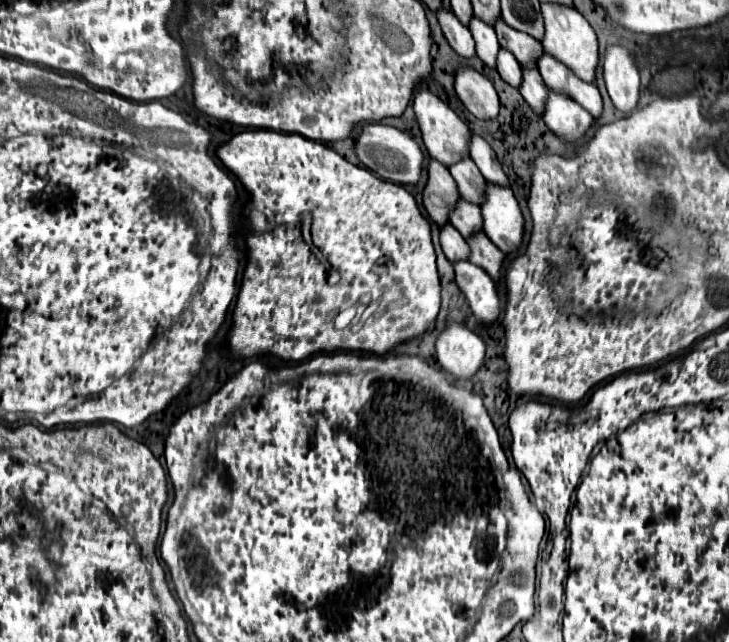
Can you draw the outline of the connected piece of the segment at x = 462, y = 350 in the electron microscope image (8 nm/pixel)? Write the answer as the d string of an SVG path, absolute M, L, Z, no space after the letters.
M447 320L435 340L437 362L457 378L471 378L483 364L485 344L465 324Z

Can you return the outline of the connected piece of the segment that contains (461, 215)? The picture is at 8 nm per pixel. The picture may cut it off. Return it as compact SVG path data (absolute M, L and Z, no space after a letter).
M463 196L457 198L455 206L449 210L449 222L463 234L471 234L479 228L483 228L483 220L481 220L481 210L475 202L465 200Z

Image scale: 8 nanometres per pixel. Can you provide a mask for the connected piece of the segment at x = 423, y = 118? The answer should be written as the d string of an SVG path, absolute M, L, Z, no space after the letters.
M427 88L415 90L415 94L413 94L413 110L415 110L419 130L421 130L423 144L425 144L427 152L435 160L439 160L443 166L451 166L451 164L455 164L457 160L461 160L469 152L467 138L471 138L471 130L459 120L459 116L443 100L439 100Z

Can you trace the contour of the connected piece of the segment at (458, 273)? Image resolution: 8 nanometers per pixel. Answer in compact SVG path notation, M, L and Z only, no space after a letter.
M469 260L453 262L453 270L457 286L465 294L473 314L481 322L493 324L499 314L499 298L493 278L483 268L471 264Z

